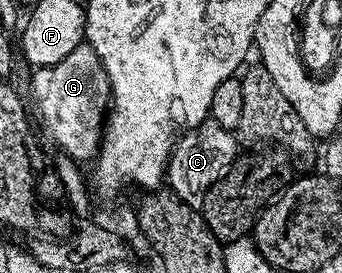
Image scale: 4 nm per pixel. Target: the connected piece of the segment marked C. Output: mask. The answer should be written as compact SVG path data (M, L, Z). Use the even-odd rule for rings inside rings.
M206 120L196 129L187 131L173 146L166 171L167 185L186 205L193 208L203 207L206 191L224 175L224 171L237 157L238 145L233 131L222 128L217 122Z

